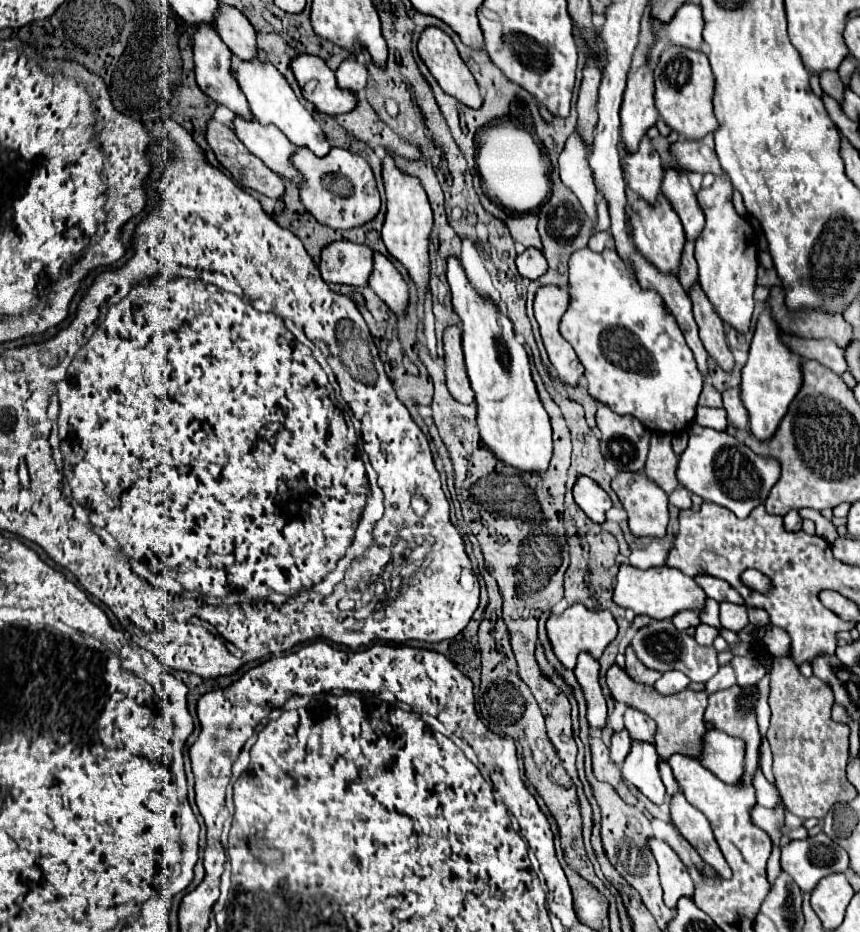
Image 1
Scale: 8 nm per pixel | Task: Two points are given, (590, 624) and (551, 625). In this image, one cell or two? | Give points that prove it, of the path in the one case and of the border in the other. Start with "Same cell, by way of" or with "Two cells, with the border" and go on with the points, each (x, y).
Same cell, by way of (571, 625)

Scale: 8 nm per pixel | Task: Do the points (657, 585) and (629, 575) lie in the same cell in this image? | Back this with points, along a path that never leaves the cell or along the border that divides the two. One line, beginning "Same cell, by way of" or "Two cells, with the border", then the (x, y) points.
Same cell, by way of (643, 583)

